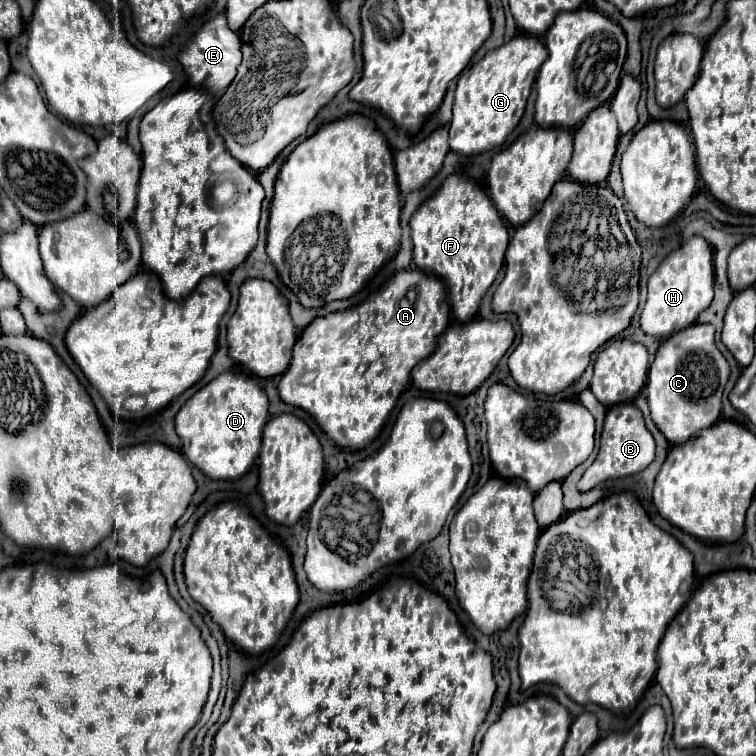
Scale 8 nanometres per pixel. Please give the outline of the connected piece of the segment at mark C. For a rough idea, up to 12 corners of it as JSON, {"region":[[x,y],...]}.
{"region":[[712,324],[666,338],[646,398],[684,444],[718,422],[730,366]]}

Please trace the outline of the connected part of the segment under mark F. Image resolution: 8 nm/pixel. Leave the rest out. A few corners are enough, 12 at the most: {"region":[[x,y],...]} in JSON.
{"region":[[448,176],[412,216],[414,264],[474,320],[508,246],[486,192]]}

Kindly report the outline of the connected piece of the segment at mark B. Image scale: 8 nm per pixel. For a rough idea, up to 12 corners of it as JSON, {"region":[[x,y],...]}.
{"region":[[630,402],[606,412],[598,456],[580,478],[588,492],[638,474],[654,438]]}

